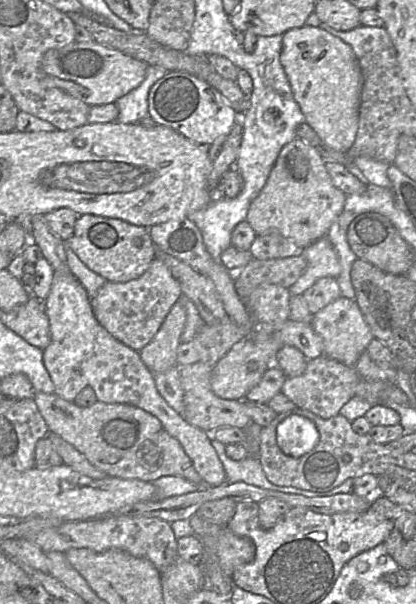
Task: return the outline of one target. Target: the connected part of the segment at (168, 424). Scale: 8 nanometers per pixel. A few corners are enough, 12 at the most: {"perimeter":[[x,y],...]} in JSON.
{"perimeter":[[72,273],[43,301],[54,393],[157,417],[206,485],[227,483],[211,433],[158,392],[139,351],[98,322]]}

